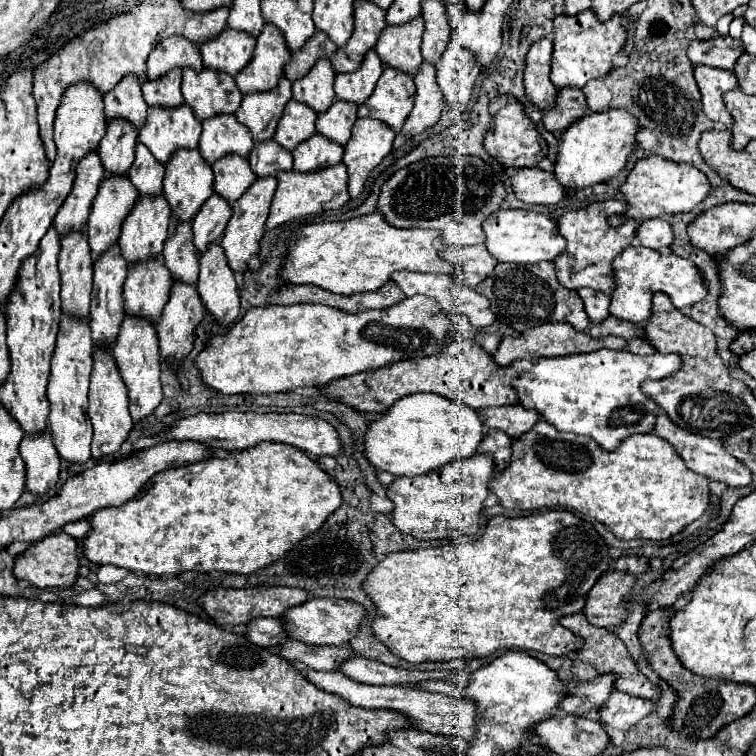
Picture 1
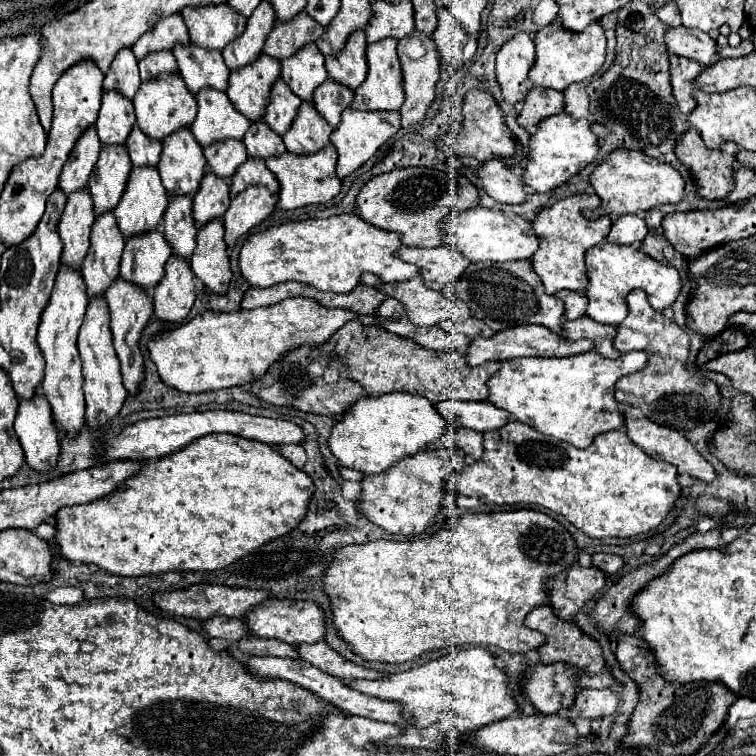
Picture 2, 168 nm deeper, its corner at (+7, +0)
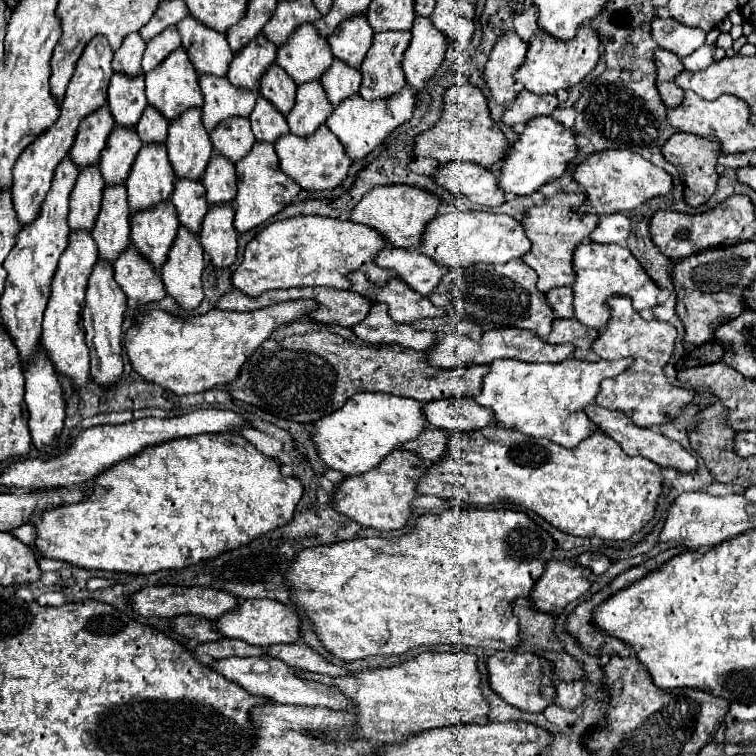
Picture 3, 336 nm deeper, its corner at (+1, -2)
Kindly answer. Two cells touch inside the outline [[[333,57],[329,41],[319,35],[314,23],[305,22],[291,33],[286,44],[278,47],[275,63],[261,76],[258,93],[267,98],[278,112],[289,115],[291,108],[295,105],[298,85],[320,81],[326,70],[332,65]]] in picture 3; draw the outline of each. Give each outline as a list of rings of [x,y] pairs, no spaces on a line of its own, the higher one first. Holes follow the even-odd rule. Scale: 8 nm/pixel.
[[[305,22],[291,33],[286,44],[278,47],[275,63],[295,84],[320,81],[333,63],[329,41],[319,35],[314,23]]]
[[[276,63],[265,70],[260,79],[259,95],[272,103],[278,112],[289,115],[295,105],[298,84]]]

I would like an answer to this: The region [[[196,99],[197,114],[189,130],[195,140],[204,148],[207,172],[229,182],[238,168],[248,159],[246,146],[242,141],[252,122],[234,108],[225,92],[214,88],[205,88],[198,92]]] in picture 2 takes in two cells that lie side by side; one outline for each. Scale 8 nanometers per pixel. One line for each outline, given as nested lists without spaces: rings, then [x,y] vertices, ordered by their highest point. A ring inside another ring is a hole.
[[[205,88],[196,99],[197,114],[189,130],[202,148],[225,140],[243,141],[252,122],[234,108],[225,92]]]
[[[233,139],[205,147],[204,155],[207,172],[220,176],[220,179],[228,182],[248,159],[245,144],[241,140]]]

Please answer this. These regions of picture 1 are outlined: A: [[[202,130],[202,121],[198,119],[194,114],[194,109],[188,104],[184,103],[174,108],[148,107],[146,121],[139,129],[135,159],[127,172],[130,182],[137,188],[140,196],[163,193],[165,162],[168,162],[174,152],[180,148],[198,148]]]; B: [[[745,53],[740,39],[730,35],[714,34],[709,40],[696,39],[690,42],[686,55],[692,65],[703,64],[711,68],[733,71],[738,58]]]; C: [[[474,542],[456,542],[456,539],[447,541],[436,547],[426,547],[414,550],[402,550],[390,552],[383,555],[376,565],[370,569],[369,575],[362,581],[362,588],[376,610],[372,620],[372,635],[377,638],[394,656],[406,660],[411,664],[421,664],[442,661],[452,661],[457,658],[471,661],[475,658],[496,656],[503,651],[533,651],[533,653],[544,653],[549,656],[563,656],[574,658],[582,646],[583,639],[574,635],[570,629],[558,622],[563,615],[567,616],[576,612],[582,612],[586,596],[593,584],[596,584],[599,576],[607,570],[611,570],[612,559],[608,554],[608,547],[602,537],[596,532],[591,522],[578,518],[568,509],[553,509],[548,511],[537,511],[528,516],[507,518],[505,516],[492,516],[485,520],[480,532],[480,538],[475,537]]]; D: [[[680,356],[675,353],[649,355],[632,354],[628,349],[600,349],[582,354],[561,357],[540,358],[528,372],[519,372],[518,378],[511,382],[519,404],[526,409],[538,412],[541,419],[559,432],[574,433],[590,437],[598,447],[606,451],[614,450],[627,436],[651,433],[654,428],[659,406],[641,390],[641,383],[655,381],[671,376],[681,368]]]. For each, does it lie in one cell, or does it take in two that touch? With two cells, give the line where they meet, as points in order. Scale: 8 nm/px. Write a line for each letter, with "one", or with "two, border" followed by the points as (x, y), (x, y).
A: two, border (138, 141), (159, 161), (164, 163)
B: one
C: one
D: one

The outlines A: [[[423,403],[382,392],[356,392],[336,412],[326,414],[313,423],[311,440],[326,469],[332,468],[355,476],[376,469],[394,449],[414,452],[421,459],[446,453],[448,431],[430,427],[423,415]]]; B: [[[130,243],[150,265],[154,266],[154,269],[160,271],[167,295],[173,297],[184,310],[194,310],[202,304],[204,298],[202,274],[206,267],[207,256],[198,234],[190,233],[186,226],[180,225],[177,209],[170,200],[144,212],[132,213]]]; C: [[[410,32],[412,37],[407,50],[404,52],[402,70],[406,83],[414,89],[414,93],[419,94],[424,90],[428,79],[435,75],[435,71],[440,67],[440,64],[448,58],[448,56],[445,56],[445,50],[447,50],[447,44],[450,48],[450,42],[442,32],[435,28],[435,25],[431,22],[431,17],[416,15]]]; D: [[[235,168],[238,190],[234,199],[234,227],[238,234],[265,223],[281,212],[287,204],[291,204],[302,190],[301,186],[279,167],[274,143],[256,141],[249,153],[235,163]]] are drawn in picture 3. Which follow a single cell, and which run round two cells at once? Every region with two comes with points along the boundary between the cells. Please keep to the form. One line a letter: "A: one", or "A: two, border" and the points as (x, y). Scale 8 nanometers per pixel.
A: two, border (429, 427), (413, 438), (398, 447)
B: two, border (180, 225), (169, 248), (160, 270)
C: one
D: one

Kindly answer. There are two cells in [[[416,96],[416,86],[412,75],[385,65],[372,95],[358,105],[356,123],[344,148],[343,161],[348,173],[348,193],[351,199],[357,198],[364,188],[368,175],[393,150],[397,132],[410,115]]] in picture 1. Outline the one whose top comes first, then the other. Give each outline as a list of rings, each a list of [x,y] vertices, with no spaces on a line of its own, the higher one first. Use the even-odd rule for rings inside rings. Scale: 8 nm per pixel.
[[[385,65],[372,95],[358,105],[360,118],[377,118],[397,133],[410,115],[416,96],[412,75]]]
[[[357,118],[344,148],[343,161],[348,173],[348,193],[357,198],[368,175],[393,150],[397,133],[377,118]]]

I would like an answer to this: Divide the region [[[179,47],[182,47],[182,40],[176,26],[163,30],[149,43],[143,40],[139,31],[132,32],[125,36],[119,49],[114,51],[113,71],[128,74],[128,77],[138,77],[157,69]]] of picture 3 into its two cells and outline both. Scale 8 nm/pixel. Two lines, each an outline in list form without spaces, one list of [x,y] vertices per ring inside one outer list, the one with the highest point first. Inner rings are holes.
[[[176,26],[165,29],[157,37],[153,37],[149,43],[146,43],[146,50],[142,59],[144,73],[151,72],[161,65],[174,50],[182,47],[181,35],[178,34]]]
[[[139,31],[128,34],[117,51],[114,51],[112,61],[113,71],[128,74],[128,77],[138,77],[144,73],[142,59],[146,50],[146,42]]]

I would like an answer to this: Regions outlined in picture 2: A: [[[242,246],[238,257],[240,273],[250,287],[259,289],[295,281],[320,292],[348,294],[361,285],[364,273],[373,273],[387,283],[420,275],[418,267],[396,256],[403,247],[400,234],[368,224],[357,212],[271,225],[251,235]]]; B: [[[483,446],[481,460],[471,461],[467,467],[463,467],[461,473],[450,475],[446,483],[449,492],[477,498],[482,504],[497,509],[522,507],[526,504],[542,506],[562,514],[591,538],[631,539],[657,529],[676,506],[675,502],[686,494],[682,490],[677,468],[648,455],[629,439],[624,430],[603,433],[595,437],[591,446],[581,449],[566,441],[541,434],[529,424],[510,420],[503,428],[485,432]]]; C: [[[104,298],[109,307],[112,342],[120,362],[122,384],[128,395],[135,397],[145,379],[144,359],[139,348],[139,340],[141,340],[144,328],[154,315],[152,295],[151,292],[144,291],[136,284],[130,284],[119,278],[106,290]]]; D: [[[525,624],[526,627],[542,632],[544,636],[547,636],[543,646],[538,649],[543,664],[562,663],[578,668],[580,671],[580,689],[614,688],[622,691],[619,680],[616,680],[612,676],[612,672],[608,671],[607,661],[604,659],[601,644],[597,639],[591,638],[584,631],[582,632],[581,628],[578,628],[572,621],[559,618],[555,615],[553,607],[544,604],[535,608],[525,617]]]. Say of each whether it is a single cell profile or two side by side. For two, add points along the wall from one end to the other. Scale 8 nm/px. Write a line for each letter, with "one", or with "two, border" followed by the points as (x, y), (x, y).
A: one
B: one
C: one
D: one

